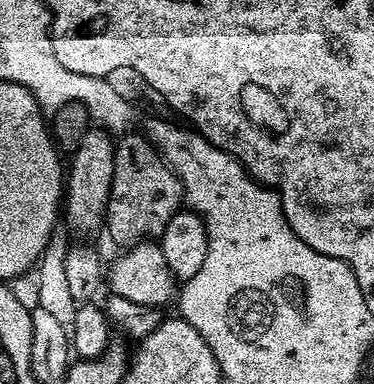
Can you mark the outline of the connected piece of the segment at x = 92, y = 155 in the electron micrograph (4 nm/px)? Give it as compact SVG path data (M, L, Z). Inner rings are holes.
M90 129L82 143L71 152L70 163L67 163L67 178L63 183L63 223L81 235L92 231L101 231L105 213L109 210L111 181L115 173L114 140L104 129Z

